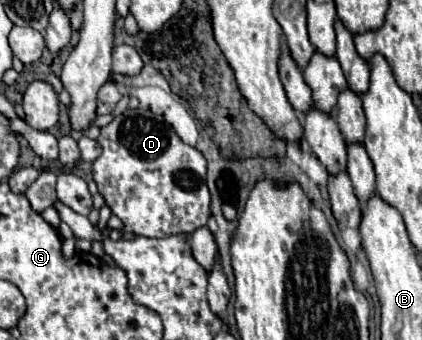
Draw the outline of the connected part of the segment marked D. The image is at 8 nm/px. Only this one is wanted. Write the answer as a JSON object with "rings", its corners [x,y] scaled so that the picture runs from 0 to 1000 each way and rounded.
{"rings":[[[355,321],[351,326],[308,326],[308,338],[289,332],[280,344],[265,350],[265,362],[256,362],[251,374],[237,379],[237,403],[232,403],[232,421],[242,432],[242,456],[218,479],[218,515],[223,515],[223,532],[232,538],[232,562],[242,568],[242,579],[251,585],[251,603],[265,615],[265,626],[294,656],[294,679],[303,685],[318,685],[318,691],[341,691],[341,697],[403,697],[403,691],[422,691],[422,685],[436,685],[436,691],[450,691],[460,685],[469,668],[483,668],[493,638],[498,638],[498,562],[488,550],[488,468],[479,462],[479,450],[455,432],[455,426],[441,426],[422,397],[417,385],[384,350],[374,350]]]}

